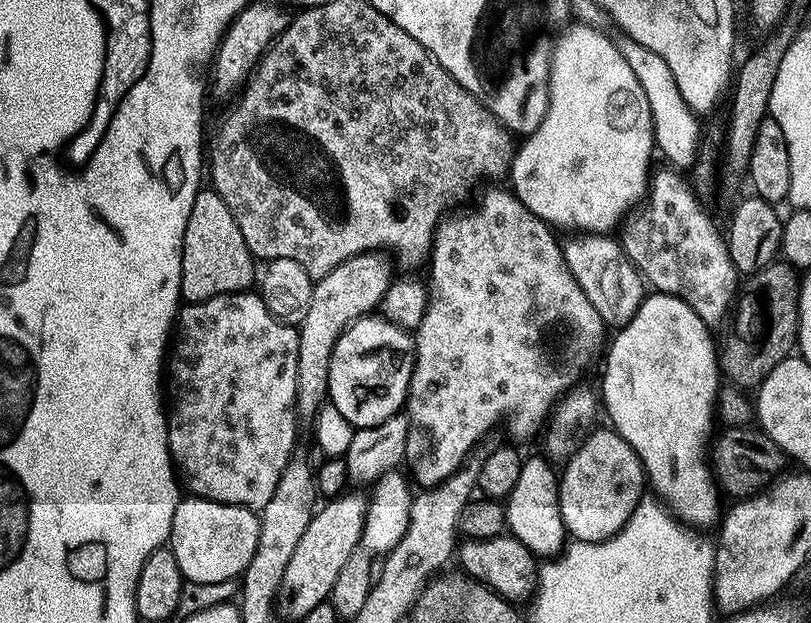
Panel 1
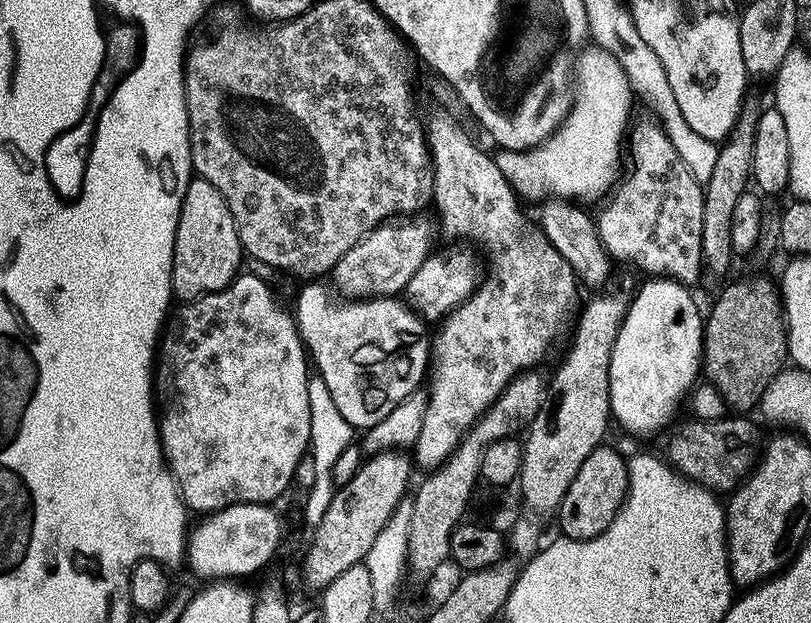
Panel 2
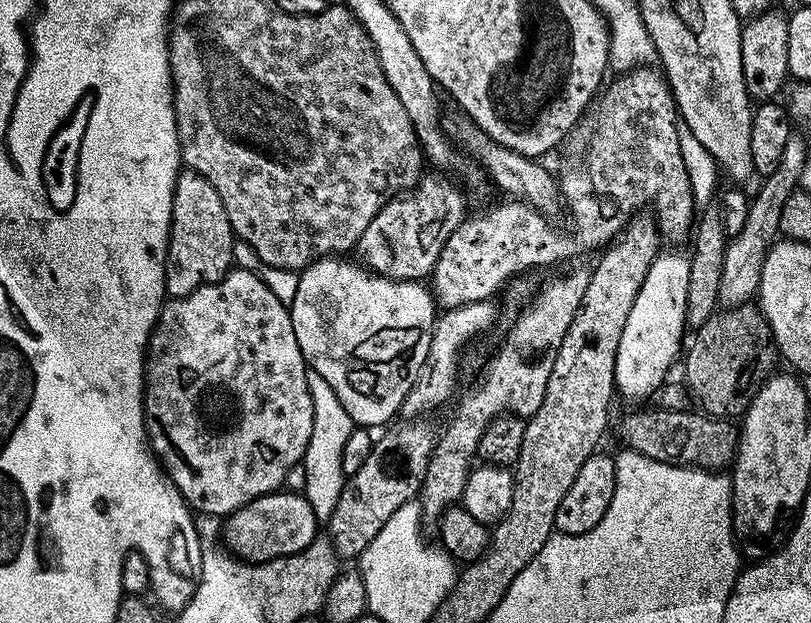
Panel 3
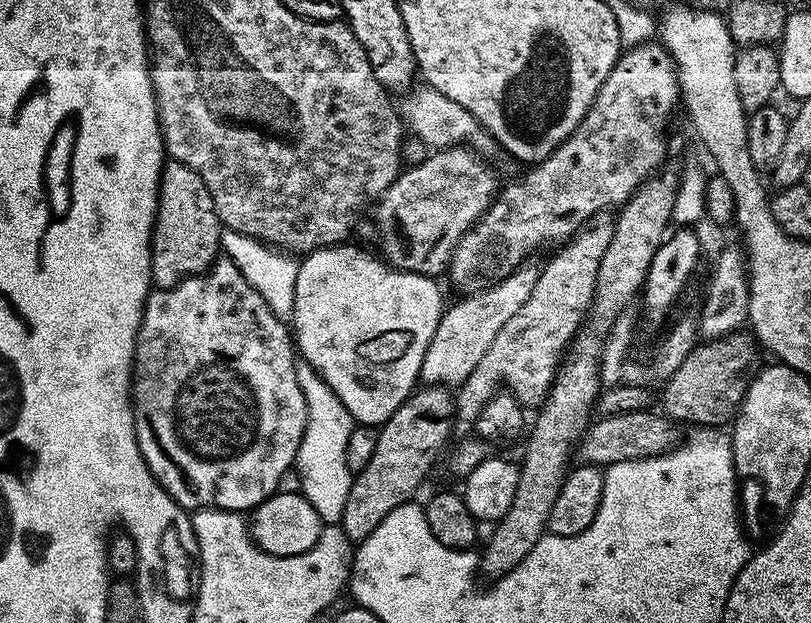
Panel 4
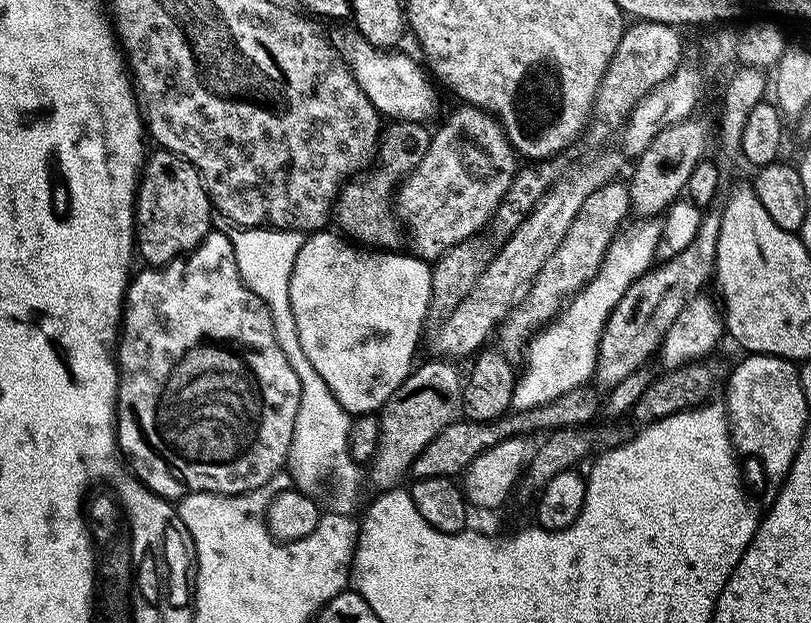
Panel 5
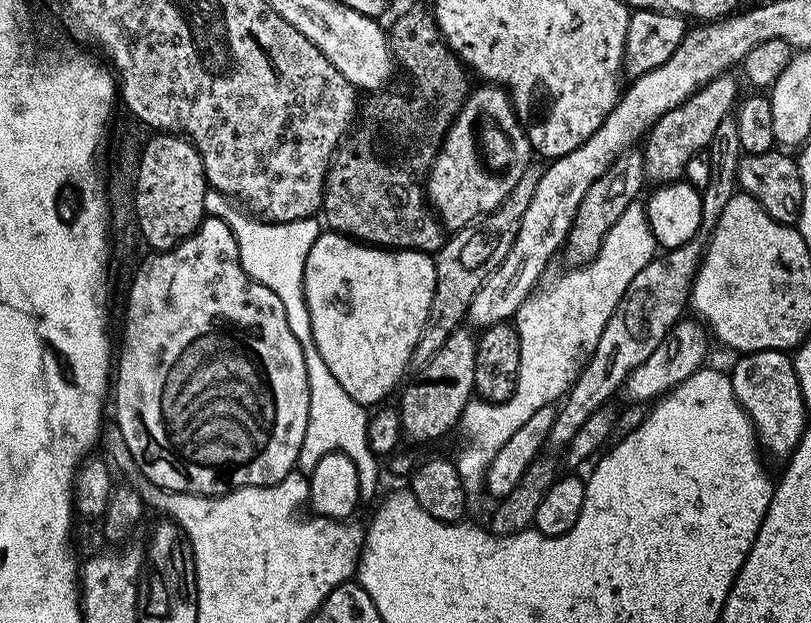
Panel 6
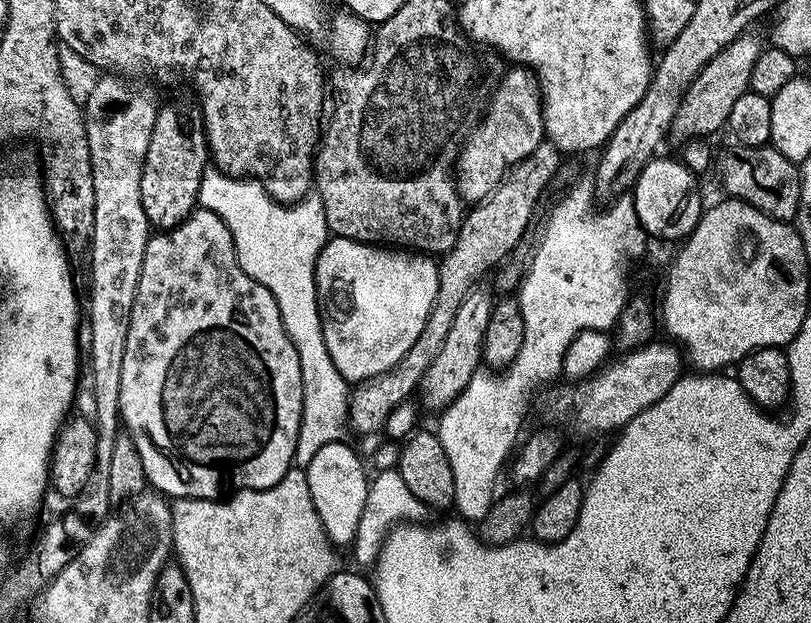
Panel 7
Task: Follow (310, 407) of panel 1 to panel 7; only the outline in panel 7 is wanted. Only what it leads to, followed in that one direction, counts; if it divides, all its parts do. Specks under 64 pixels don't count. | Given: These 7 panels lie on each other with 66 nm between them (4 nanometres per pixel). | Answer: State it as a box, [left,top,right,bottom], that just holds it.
[454,67,544,202]

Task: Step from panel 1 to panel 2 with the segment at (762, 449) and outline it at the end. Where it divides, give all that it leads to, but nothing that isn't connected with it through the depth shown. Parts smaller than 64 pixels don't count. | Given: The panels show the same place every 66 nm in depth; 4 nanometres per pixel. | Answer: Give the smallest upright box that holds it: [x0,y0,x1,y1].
[667,414,762,494]

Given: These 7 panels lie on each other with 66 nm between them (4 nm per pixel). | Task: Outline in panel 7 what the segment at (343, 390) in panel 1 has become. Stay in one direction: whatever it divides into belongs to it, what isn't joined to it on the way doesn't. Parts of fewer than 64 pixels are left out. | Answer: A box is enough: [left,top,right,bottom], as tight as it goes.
[315,236,438,384]

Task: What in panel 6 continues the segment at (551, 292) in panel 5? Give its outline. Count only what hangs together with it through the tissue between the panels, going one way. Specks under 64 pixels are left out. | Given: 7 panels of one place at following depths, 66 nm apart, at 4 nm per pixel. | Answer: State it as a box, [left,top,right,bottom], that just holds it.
[566,150,646,266]

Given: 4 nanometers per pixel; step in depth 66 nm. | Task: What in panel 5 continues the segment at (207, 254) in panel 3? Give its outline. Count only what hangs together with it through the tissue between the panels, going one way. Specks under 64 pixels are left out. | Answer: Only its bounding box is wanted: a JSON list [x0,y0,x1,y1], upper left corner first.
[134,150,214,268]

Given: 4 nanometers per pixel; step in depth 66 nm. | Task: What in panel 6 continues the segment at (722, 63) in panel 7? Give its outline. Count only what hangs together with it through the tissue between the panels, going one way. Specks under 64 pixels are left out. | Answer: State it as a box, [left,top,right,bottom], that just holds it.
[642,74,742,185]

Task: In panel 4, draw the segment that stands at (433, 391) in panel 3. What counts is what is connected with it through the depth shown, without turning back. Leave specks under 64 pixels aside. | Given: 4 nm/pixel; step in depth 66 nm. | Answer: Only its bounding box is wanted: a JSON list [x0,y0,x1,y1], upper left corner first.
[419,276,531,388]

